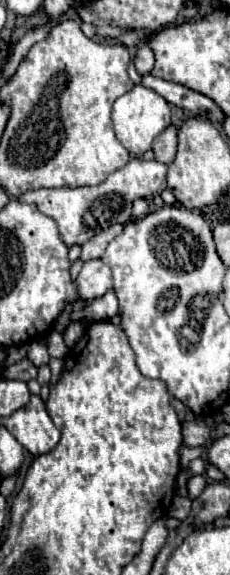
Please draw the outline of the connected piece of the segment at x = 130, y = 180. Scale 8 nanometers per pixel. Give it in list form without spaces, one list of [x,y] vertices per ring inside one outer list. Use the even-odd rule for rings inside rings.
[[[132,158],[124,168],[110,174],[102,184],[98,186],[80,186],[80,188],[40,188],[32,190],[20,196],[20,202],[34,202],[42,210],[42,214],[56,220],[60,234],[66,242],[66,246],[82,244],[86,238],[92,238],[100,230],[106,230],[110,224],[124,224],[130,220],[132,214],[132,202],[136,198],[154,196],[166,178],[166,164],[158,160],[144,160],[144,158]]]

